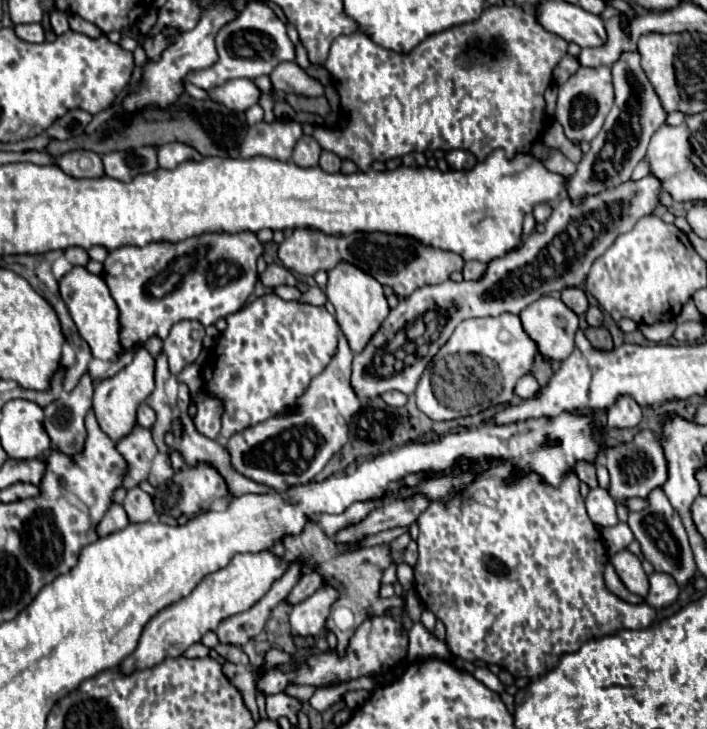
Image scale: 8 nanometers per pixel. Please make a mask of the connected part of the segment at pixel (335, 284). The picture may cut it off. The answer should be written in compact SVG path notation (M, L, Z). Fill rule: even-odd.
M340 262L328 272L326 296L336 308L336 320L340 324L340 332L348 338L350 348L354 352L360 352L368 344L368 338L372 338L372 334L380 328L380 324L384 322L390 310L382 284L370 274L366 274L364 270L360 270L358 266L350 262Z

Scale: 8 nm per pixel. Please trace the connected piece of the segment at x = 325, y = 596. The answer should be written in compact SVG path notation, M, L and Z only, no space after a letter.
M326 584L318 588L312 596L308 596L304 602L296 604L290 616L292 634L300 634L300 636L322 634L330 608L338 598L340 598L340 592L334 586Z

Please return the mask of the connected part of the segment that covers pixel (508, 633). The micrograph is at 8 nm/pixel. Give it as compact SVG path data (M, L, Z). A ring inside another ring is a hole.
M500 464L500 466L496 466L496 468L492 468L492 470L488 470L488 474L482 474L480 478L476 478L476 482L472 482L472 486L464 492L464 494L454 494L454 498L448 502L448 504L440 504L440 502L432 502L420 516L418 516L418 520L416 520L416 524L418 524L418 530L420 530L420 534L418 534L418 552L420 552L420 556L418 556L418 564L416 564L416 568L414 568L414 584L416 584L416 592L418 592L418 596L420 596L420 600L424 602L424 606L426 608L430 608L430 610L434 610L436 614L438 614L438 618L446 624L446 644L448 644L448 648L452 650L452 654L456 654L456 656L460 656L460 658L464 658L464 660L468 660L468 662L474 662L474 660L482 660L482 662L488 662L488 664L498 664L498 666L502 666L502 668L506 668L512 676L516 676L516 678L520 678L520 676L528 676L528 678L540 678L540 676L544 676L544 674L548 674L548 672L552 672L556 666L558 666L558 660L564 656L564 654L570 654L570 652L576 652L576 650L580 650L580 646L582 646L582 642L586 642L586 638L588 636L604 636L604 634L614 634L614 632L620 632L620 630L640 630L640 628L648 628L652 622L654 622L654 618L656 618L656 610L652 608L652 606L648 606L648 604L628 604L628 602L624 602L624 600L620 600L618 596L614 596L612 592L608 592L608 588L604 586L604 578L602 578L602 572L604 572L604 566L606 566L606 562L608 562L608 556L606 556L606 548L604 548L604 542L600 540L600 534L596 532L596 528L594 528L594 524L592 524L592 520L588 518L588 514L586 514L586 506L584 506L584 500L582 500L582 496L580 496L580 492L578 492L578 484L580 484L580 480L578 480L578 476L572 472L572 474L568 474L568 478L564 478L564 482L558 486L558 488L552 488L552 486L548 486L544 480L540 480L536 474L526 474L526 476L520 476L512 486L506 486L506 484L502 484L506 478L510 476L510 466L504 466L504 464ZM432 582L436 582L436 586L440 586L440 590L438 590L438 594L440 596L436 596L436 594L432 594L432 590L430 590L430 586L432 586Z

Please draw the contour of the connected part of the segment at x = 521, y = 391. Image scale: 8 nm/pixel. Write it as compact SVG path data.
M524 376L520 378L520 382L516 384L516 396L520 398L536 398L540 394L540 384L534 376Z

